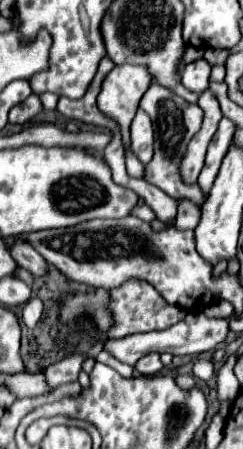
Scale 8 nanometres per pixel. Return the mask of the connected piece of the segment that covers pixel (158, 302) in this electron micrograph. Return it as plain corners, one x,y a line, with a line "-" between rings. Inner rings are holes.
130,280
118,290
110,290
110,310
114,314
116,324
110,328
110,338
124,338
134,332
152,332
152,330
166,330
172,324
184,320
186,312
178,310
176,306
166,304
166,300
148,284
140,280

